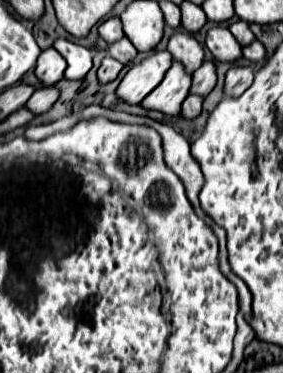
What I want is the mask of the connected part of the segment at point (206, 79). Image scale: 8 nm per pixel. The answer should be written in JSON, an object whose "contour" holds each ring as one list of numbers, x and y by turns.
{"contour":[[205,60,203,66,199,66,195,72,193,72,193,86,191,86,191,94,201,94,201,96,207,96,213,88,215,88,215,82,217,82,217,74,215,74,215,64]]}

